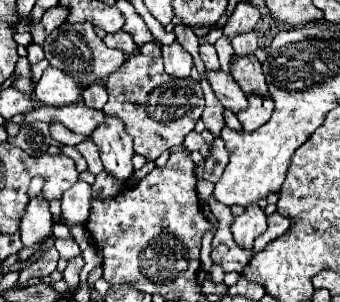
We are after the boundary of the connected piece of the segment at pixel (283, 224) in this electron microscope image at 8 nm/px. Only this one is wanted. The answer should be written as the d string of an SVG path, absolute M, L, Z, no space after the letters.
M278 212L270 214L270 216L268 216L268 230L266 230L262 236L258 236L258 240L254 240L254 250L256 250L256 252L262 250L268 242L272 242L272 240L276 240L278 236L282 236L288 228L290 228L290 220L288 220L288 218L280 216Z

